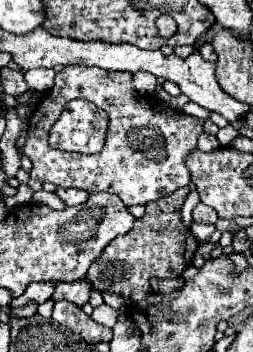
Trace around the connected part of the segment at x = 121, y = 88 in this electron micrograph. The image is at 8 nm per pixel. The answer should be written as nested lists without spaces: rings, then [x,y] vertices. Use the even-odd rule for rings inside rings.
[[[74,65],[74,67],[66,67],[64,71],[56,73],[54,87],[50,91],[42,93],[42,97],[36,105],[36,113],[30,117],[26,143],[20,151],[34,165],[30,171],[30,179],[38,179],[42,183],[48,181],[48,183],[54,183],[60,187],[76,187],[76,189],[84,189],[88,193],[96,193],[96,191],[114,193],[128,207],[130,205],[146,205],[146,203],[160,199],[162,195],[170,195],[172,191],[186,187],[190,183],[190,171],[186,169],[186,157],[196,149],[196,139],[202,133],[202,123],[204,121],[200,121],[196,117],[172,111],[172,109],[164,107],[160,101],[156,101],[152,97],[148,99],[142,93],[138,93],[132,83],[132,73],[128,73],[128,71],[106,71],[100,67]],[[78,97],[86,99],[86,101],[98,105],[100,109],[104,109],[106,113],[110,113],[110,129],[106,133],[106,143],[100,153],[94,153],[94,155],[68,153],[68,151],[52,149],[48,145],[48,131],[50,131],[52,123],[58,119],[64,105],[72,99],[78,99]]]

